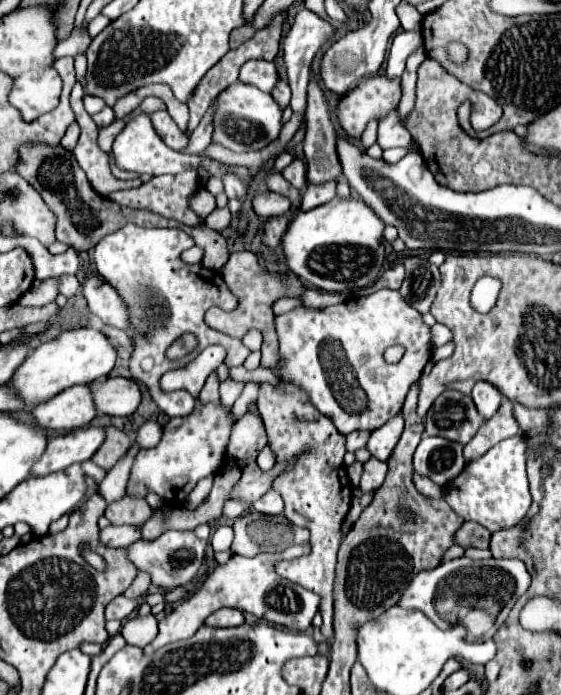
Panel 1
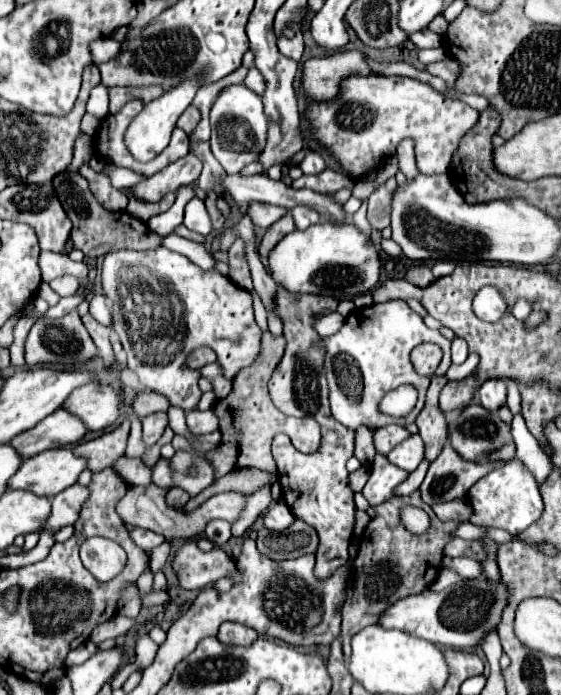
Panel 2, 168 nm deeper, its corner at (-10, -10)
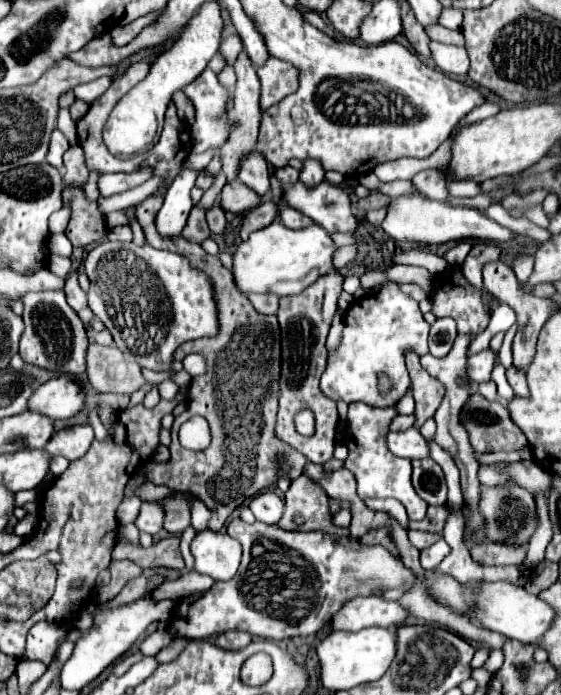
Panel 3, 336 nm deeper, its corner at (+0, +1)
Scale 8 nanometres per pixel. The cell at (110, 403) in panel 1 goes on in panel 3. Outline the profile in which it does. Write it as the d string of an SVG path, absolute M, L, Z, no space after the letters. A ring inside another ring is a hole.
M62 374L40 384L32 394L32 400L28 402L32 412L52 416L54 420L66 420L76 416L84 408L84 404L86 404L84 390L68 374Z

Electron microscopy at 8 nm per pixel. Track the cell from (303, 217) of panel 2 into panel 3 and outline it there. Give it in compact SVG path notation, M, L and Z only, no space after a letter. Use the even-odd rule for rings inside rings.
M280 206L280 220L288 226L288 228L304 228L308 224L312 224L312 218L304 216L302 212L290 208L290 206Z

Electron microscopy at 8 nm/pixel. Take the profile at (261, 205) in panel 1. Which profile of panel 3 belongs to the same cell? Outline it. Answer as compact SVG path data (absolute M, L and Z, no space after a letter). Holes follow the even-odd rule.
M238 180L228 182L222 188L222 206L224 206L226 212L242 214L250 208L256 208L258 204L260 204L260 194L256 194L246 184L240 184Z

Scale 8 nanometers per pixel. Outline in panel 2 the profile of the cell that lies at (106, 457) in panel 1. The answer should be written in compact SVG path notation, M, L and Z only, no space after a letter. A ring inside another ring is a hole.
M126 417L122 421L122 425L116 427L114 431L104 433L98 439L92 439L92 441L86 441L86 443L80 443L80 445L74 445L72 451L78 457L86 459L86 467L92 473L98 473L98 471L102 471L106 467L112 467L114 461L124 453L128 431L130 431L130 421Z

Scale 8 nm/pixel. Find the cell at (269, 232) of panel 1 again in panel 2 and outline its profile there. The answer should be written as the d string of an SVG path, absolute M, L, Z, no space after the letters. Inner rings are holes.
M286 213L282 219L278 219L272 227L266 229L266 233L264 233L264 237L262 237L260 245L258 245L260 257L266 257L266 255L274 249L274 245L276 245L284 235L288 235L290 231L294 231L294 221L292 221L292 215Z

